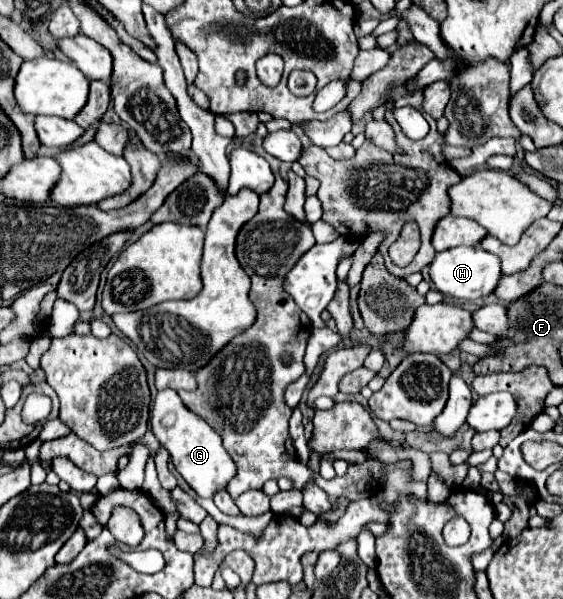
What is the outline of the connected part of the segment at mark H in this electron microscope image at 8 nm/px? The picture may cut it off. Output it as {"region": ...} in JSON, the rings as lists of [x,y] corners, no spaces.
{"region":[[[479,245],[473,247],[453,247],[449,251],[441,251],[433,257],[431,265],[429,265],[429,275],[431,281],[435,283],[437,291],[441,291],[443,295],[449,295],[453,299],[479,299],[489,295],[499,277],[501,277],[501,267],[499,267],[499,257],[483,251]]]}

